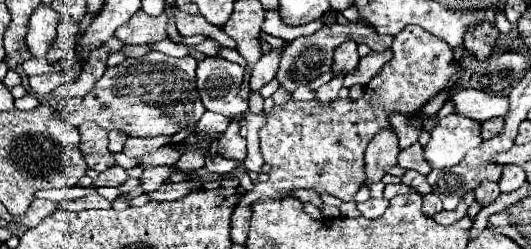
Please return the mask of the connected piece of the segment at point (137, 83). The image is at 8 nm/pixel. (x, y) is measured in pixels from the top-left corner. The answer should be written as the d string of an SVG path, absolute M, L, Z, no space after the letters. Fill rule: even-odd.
M149 51L141 59L127 57L119 67L113 67L97 81L93 91L75 107L67 121L73 125L95 121L107 131L115 129L135 137L177 135L189 125L195 125L205 113L195 85L195 69L197 61L191 55L177 59Z

